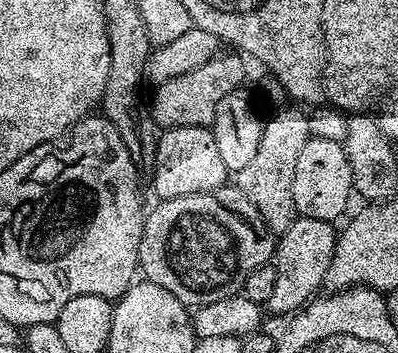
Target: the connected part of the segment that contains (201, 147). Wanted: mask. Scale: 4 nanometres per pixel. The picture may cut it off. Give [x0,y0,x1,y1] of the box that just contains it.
[155,127,229,199]

